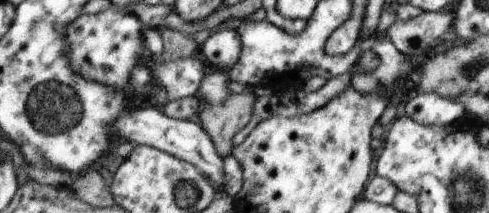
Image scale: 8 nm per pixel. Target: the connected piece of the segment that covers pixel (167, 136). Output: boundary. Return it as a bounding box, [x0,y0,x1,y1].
[111,107,227,189]

